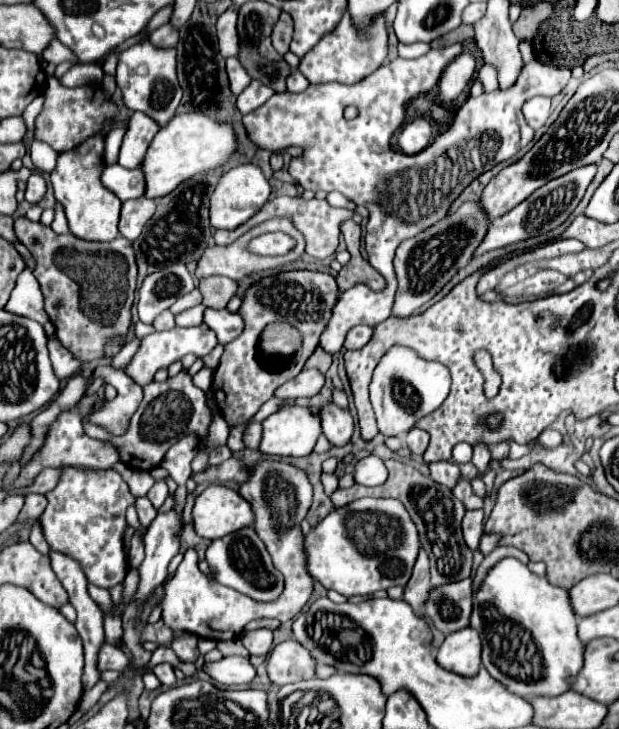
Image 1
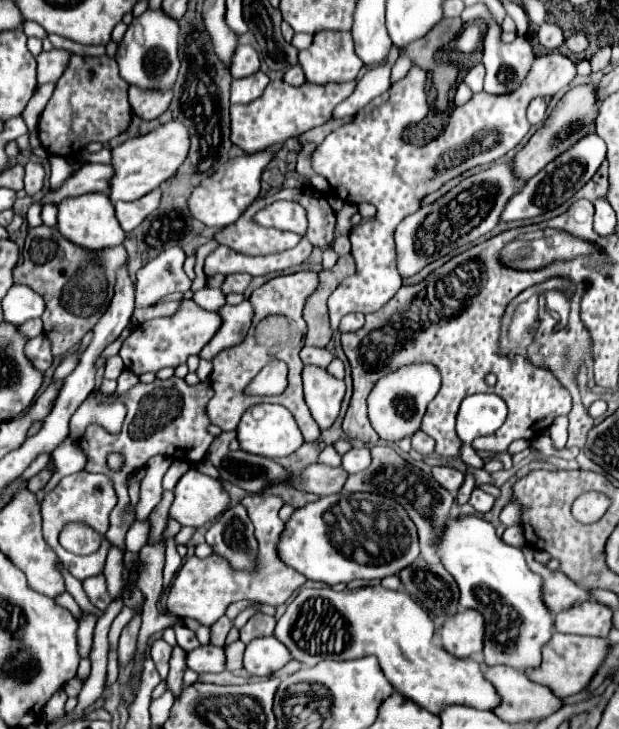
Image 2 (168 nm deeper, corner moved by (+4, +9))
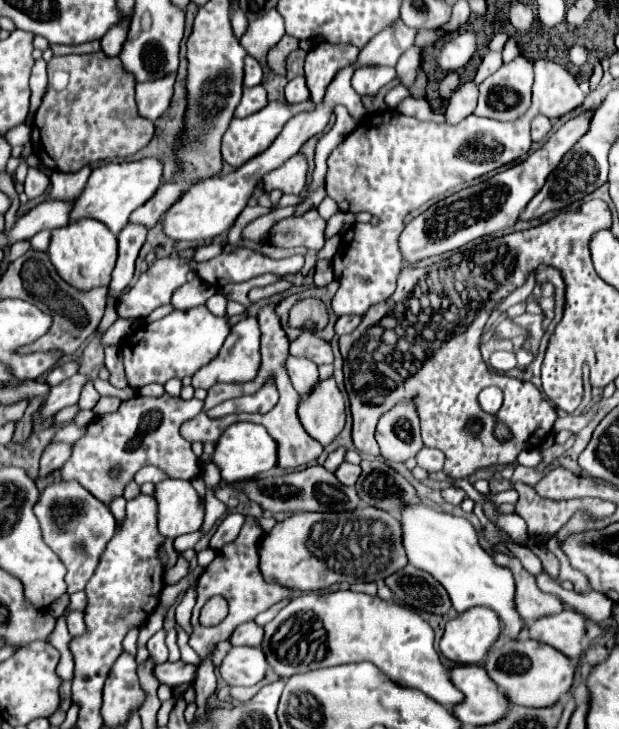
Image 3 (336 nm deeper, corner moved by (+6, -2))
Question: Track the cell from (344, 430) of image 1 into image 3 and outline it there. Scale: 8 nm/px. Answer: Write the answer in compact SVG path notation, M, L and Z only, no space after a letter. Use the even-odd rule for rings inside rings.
M290 356L288 358L288 374L290 374L290 380L292 380L292 386L296 388L296 392L304 398L304 396L310 396L316 388L316 384L320 382L320 376L318 376L318 366L312 364L310 360L304 360L304 358L294 358Z

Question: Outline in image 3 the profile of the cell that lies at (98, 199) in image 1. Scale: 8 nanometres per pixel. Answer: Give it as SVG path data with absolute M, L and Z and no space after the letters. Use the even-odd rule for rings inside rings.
M82 218L78 222L68 224L66 228L52 230L52 242L48 254L60 278L66 280L68 284L84 290L96 286L108 286L118 256L118 238L100 220Z

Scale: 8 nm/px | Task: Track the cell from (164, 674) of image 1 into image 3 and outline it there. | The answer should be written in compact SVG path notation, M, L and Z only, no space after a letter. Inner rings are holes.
M160 630L160 632L156 632L156 634L148 640L148 644L146 644L146 648L148 648L148 652L150 652L150 658L154 660L154 666L168 662L168 648L166 648L166 644L164 644L164 636L166 636L166 632Z

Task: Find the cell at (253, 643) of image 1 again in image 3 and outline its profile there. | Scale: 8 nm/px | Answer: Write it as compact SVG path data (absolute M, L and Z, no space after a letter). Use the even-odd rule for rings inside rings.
M246 622L234 628L232 632L232 646L260 646L264 640L264 628L256 622Z

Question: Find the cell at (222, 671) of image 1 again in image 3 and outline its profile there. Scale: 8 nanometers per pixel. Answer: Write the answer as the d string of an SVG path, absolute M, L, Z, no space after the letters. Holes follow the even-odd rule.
M182 660L164 662L164 664L154 668L154 674L162 684L168 684L168 686L174 688L174 686L194 682L196 680L196 666L194 664L184 664Z

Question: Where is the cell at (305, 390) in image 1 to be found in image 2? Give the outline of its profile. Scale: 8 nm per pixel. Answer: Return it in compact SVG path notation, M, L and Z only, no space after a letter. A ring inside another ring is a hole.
M308 345L302 347L300 357L302 357L302 363L320 365L320 367L328 367L328 363L334 359L334 355L328 349L324 349L324 347L308 347Z

